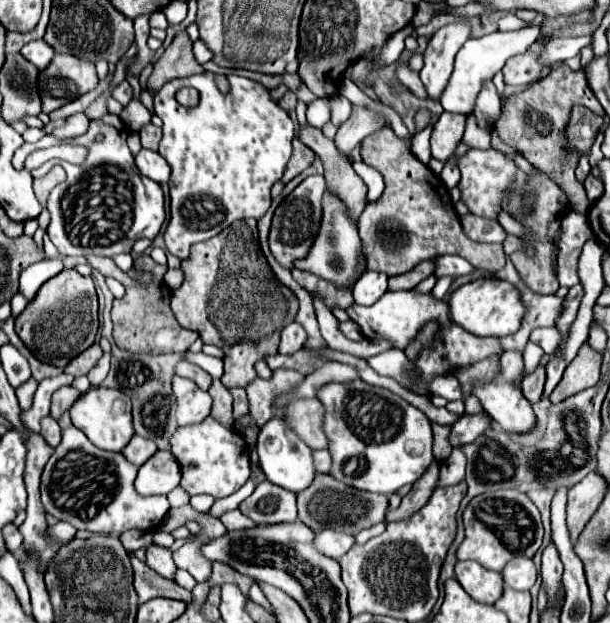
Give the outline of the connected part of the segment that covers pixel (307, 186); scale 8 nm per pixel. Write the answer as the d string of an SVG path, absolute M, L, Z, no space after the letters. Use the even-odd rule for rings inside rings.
M311 175L307 177L291 195L285 197L285 201L277 207L275 215L273 215L273 225L271 225L271 233L269 233L269 247L271 253L275 255L275 259L285 265L287 269L291 269L295 259L303 259L303 255L307 255L307 251L311 249L311 243L315 241L315 235L319 233L321 227L321 219L323 219L323 193L327 189L325 177L323 175Z

